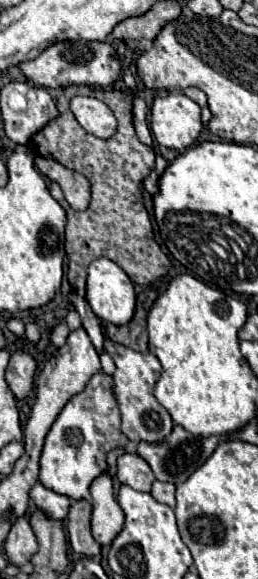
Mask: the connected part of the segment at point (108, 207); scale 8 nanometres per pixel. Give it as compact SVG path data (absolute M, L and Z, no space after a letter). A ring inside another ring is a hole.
M69 86L57 98L57 108L61 116L47 124L41 132L31 138L33 152L37 156L49 156L55 162L63 164L69 170L83 174L91 184L91 204L83 212L75 212L67 200L63 200L61 188L51 184L51 196L61 204L67 214L65 224L65 250L67 250L67 280L71 288L85 296L85 280L87 280L87 266L105 256L119 264L125 274L135 284L149 284L155 278L161 278L169 272L171 260L163 254L159 244L153 236L153 226L149 212L143 206L141 198L141 180L153 170L155 166L155 152L151 146L145 146L137 140L133 128L133 96L129 92L111 90L111 88L87 88L87 86ZM73 96L93 96L105 102L119 120L119 128L113 138L101 140L93 134L87 134L81 124L75 120L73 112L69 110L69 100Z

